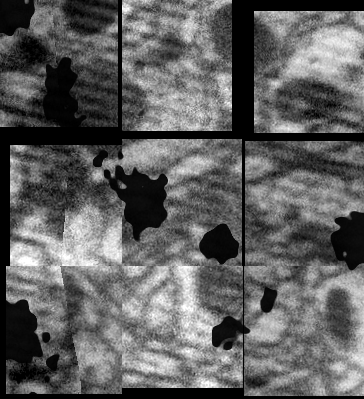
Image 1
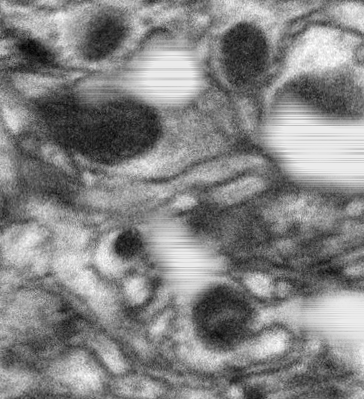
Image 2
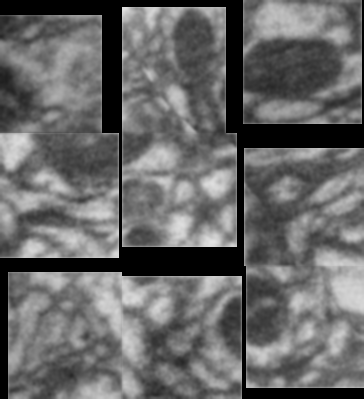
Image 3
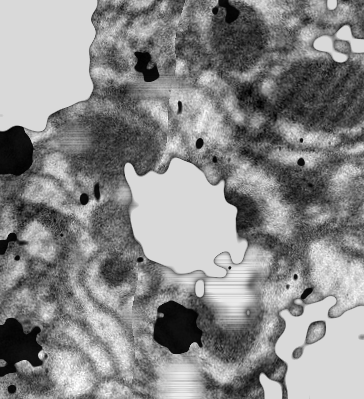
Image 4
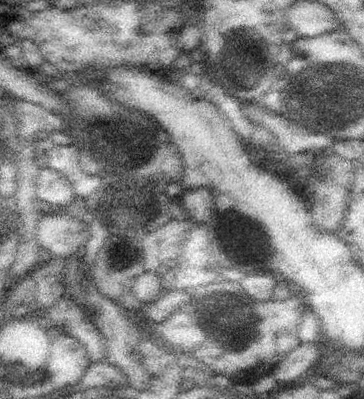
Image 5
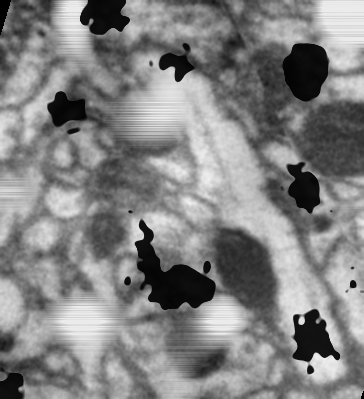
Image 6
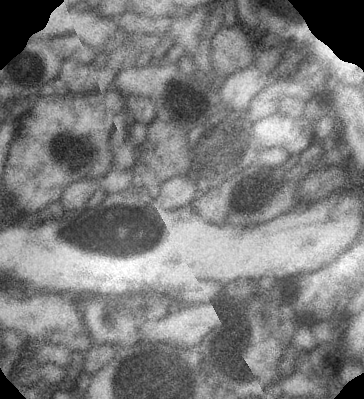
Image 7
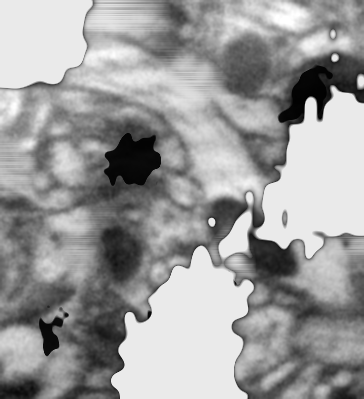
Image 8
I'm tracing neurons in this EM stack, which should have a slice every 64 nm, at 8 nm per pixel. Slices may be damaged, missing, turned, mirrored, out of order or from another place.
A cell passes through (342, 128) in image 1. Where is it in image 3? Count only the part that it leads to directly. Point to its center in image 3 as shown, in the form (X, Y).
(272, 111)

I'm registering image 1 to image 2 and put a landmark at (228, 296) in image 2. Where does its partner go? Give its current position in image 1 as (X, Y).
(226, 271)

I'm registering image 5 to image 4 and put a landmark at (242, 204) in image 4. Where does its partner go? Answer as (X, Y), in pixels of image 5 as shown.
(244, 233)

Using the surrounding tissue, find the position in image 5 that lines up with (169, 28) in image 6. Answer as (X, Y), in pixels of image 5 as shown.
(98, 36)

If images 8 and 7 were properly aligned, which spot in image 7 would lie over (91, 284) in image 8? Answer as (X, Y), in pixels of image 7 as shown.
(186, 60)

